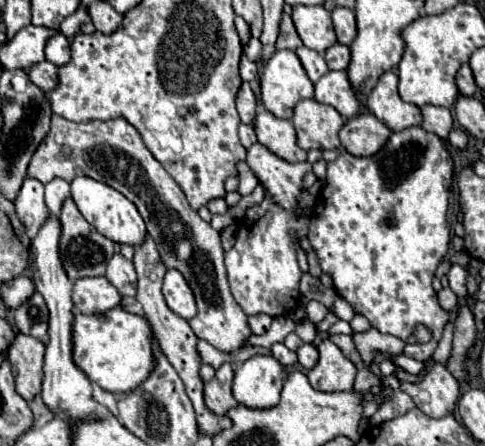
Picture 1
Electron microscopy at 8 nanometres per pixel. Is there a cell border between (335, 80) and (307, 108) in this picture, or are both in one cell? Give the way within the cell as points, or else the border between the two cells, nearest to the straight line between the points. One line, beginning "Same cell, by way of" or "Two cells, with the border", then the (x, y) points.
Two cells, with the border (314, 98), (320, 103), (334, 107), (345, 120)

